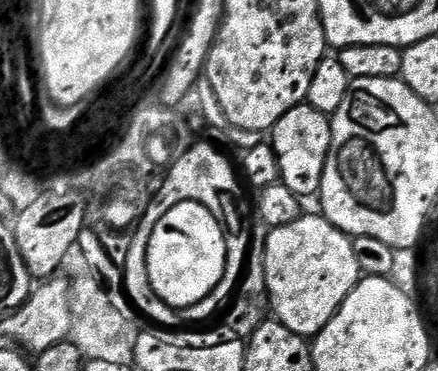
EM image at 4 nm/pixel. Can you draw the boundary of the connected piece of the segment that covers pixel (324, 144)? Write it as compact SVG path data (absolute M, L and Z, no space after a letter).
M303 103L288 111L288 115L284 115L284 119L280 119L280 123L276 123L272 130L272 144L280 163L281 184L303 199L309 199L313 193L315 196L321 190L332 139L330 122L331 118L327 114Z

